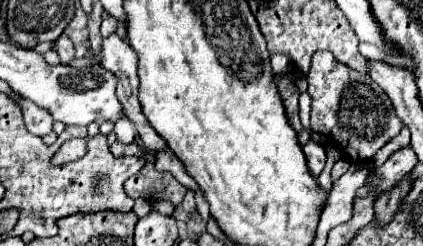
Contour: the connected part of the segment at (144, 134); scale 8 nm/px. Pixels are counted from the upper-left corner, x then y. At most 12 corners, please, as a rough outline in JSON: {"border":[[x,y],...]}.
{"border":[[116,33],[102,39],[102,65],[116,77],[124,115],[142,145],[166,143],[138,101],[138,57]]}

